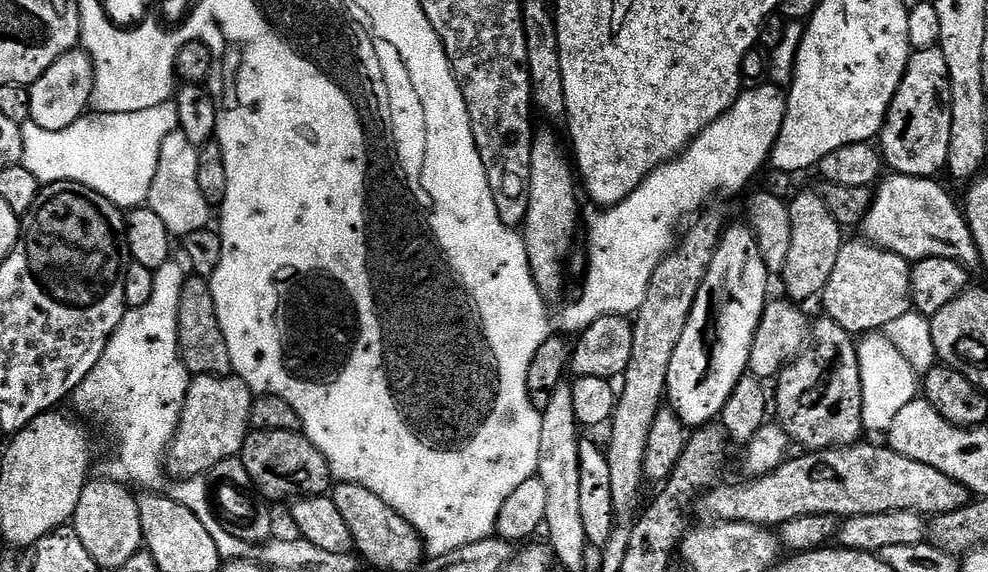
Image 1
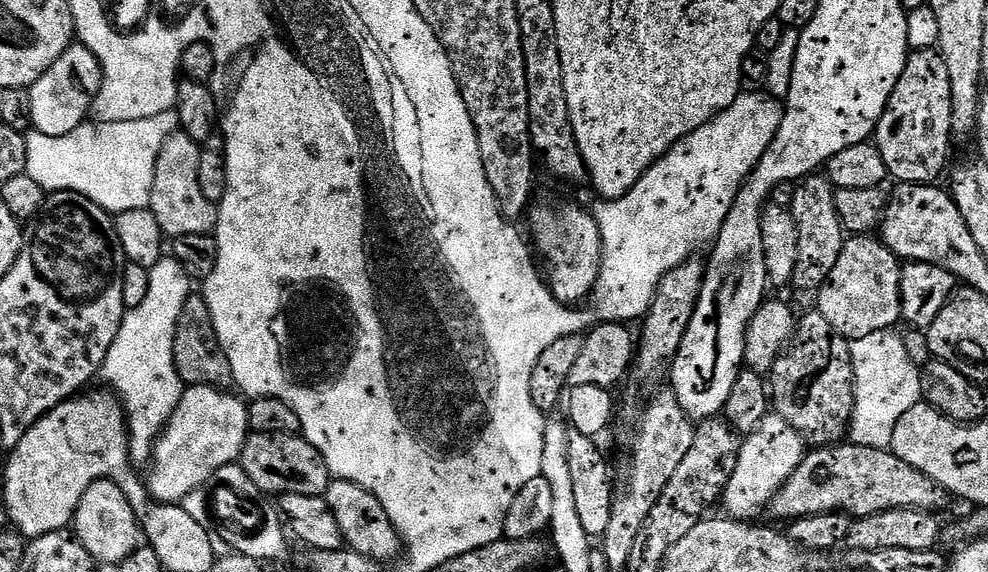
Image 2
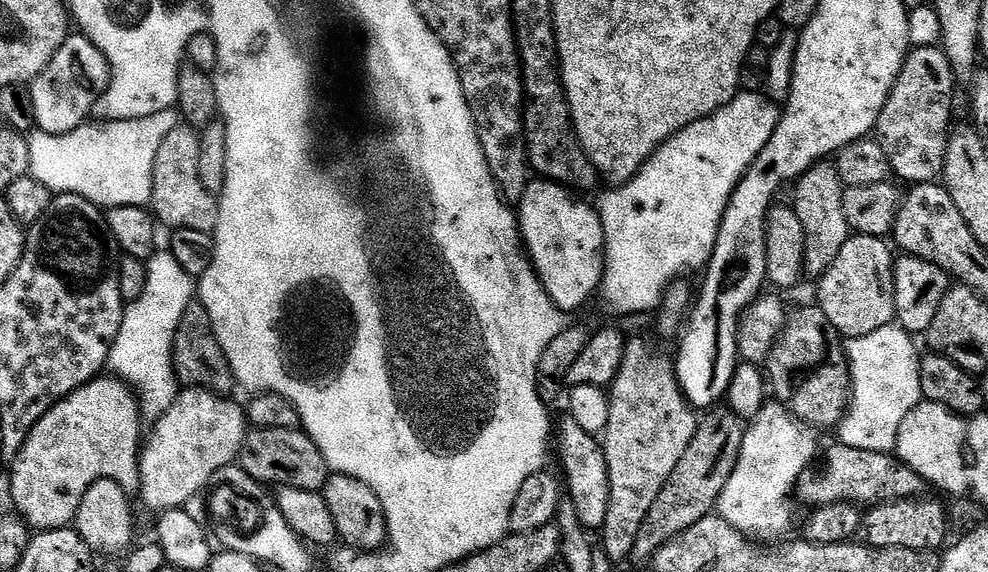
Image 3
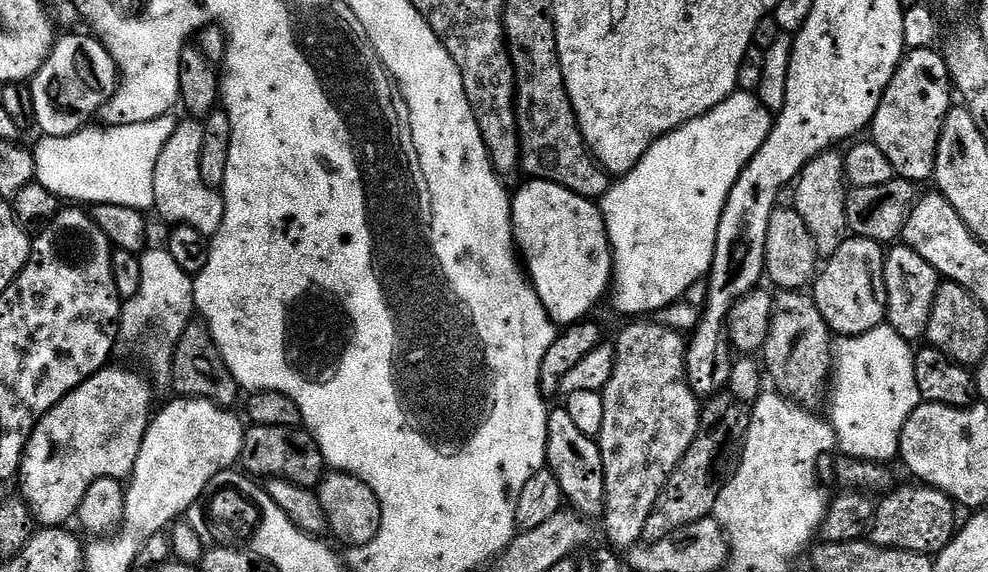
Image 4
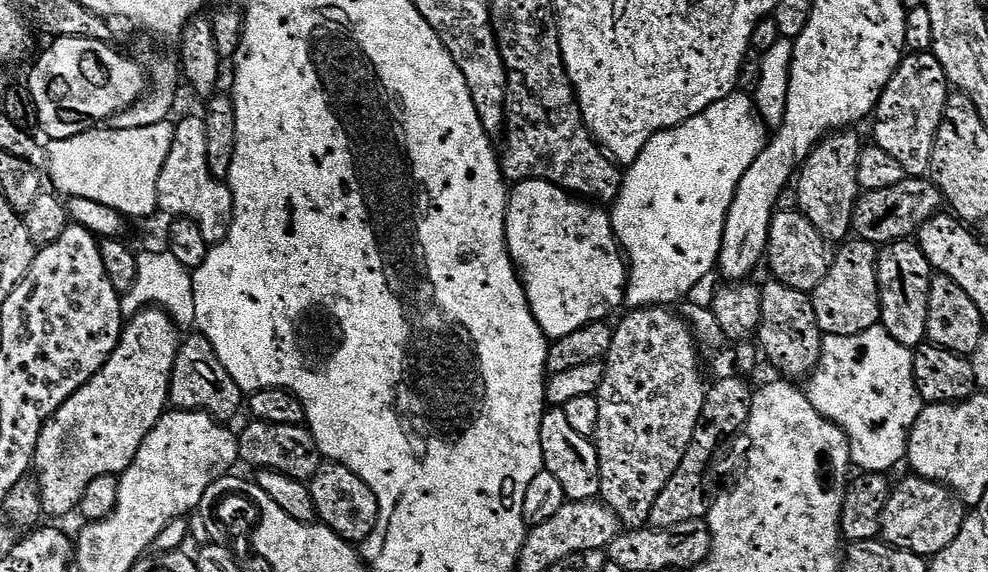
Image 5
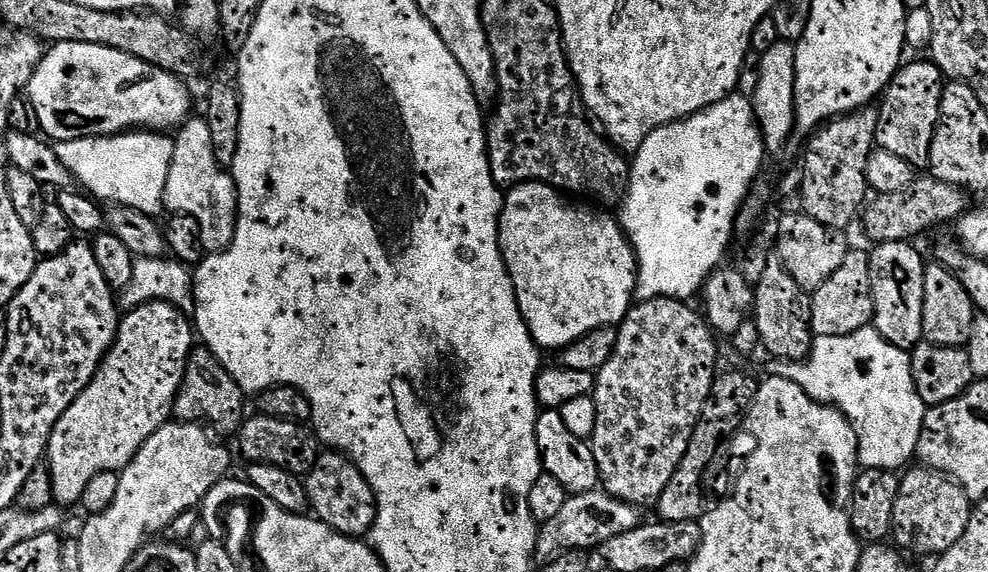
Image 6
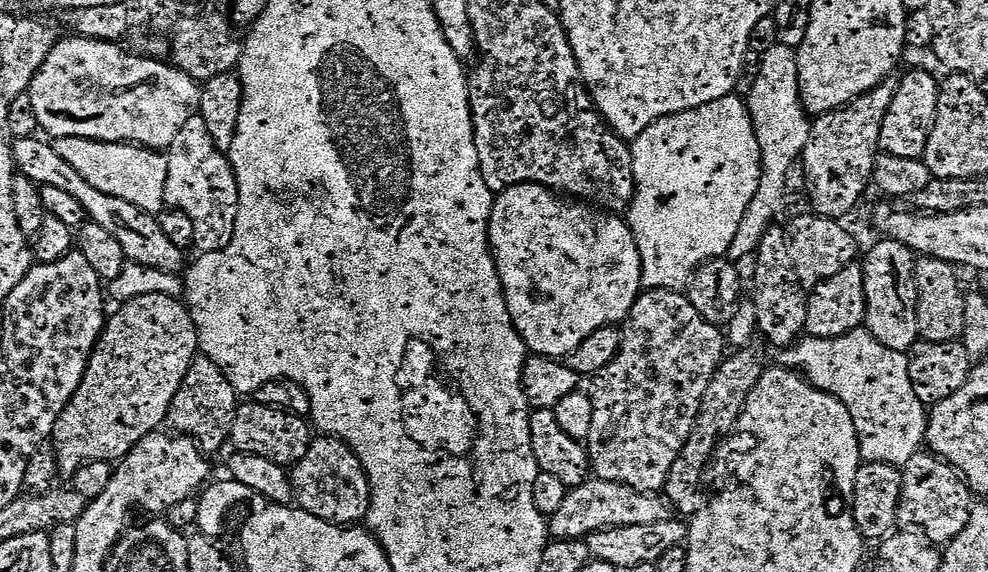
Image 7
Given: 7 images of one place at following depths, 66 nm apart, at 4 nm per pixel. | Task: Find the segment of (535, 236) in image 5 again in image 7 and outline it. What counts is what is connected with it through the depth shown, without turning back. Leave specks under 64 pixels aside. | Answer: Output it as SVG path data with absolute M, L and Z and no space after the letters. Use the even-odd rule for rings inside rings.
M515 184L493 199L492 217L489 222L489 246L492 247L492 256L504 287L506 306L509 308L513 326L516 328L517 334L524 340L527 351L537 356L567 358L582 346L582 342L586 342L586 338L590 338L590 334L594 334L594 330L616 326L627 321L628 317L632 315L634 302L640 297L642 291L644 271L640 261L640 251L632 229L628 227L627 219L611 212L605 212L595 206L589 206L584 202L573 202L571 199L557 194L551 188L543 188L541 184Z

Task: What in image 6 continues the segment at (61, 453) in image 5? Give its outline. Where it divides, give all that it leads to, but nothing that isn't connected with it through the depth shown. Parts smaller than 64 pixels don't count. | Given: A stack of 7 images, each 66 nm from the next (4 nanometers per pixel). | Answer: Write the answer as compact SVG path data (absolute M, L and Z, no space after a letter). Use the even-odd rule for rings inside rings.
M164 300L140 304L123 313L116 341L104 355L104 361L96 371L96 377L85 386L82 394L58 418L50 434L46 453L48 473L52 479L52 499L61 506L79 505L82 494L94 474L123 472L138 454L138 450L161 428L169 423L176 406L176 395L186 370L188 355L194 347L194 324L185 313Z

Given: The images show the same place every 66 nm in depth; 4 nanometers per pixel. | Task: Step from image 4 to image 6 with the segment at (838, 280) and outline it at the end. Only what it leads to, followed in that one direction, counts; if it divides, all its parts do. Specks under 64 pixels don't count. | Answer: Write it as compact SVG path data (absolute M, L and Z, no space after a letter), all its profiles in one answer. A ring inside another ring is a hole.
M850 250L842 266L838 266L838 270L834 270L834 274L830 274L830 278L826 278L826 282L822 282L822 286L811 293L812 330L816 336L845 336L872 324L874 298L868 258L867 251Z

